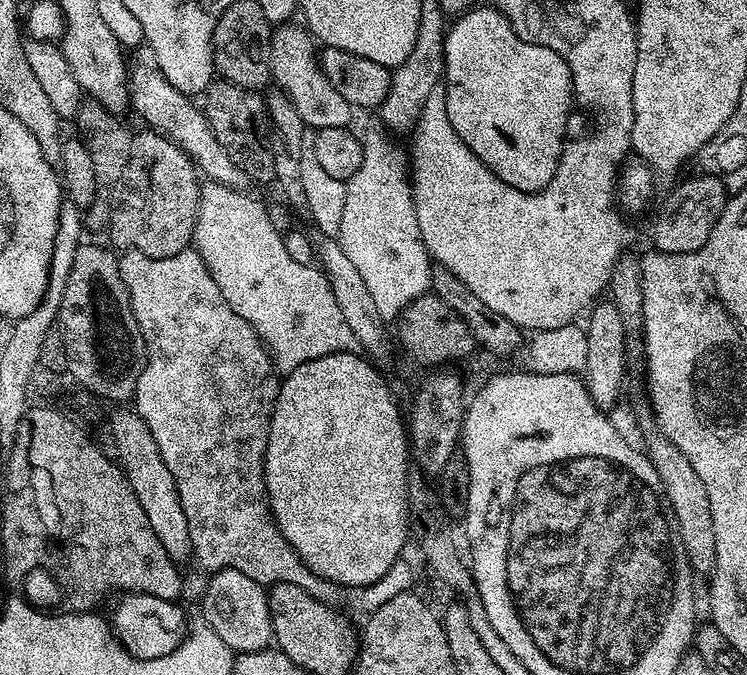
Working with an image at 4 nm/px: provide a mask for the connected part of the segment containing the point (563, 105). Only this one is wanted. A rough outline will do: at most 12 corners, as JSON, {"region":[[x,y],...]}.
{"region":[[495,6],[444,34],[454,134],[504,184],[554,178],[574,108]]}

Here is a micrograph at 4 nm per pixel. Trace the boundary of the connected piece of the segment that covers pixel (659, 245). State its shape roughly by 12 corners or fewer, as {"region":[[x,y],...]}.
{"region":[[718,177],[681,179],[652,224],[655,251],[701,248],[730,193]]}

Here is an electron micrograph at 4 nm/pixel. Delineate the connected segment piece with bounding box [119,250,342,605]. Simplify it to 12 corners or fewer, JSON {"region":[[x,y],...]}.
{"region":[[195,250],[125,251],[134,410],[195,563],[335,605],[278,530],[264,341]]}

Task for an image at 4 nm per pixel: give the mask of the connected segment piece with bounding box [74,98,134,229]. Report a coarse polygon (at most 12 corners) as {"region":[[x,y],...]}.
{"region":[[91,98],[74,117],[94,162],[86,224],[103,229],[134,132]]}

